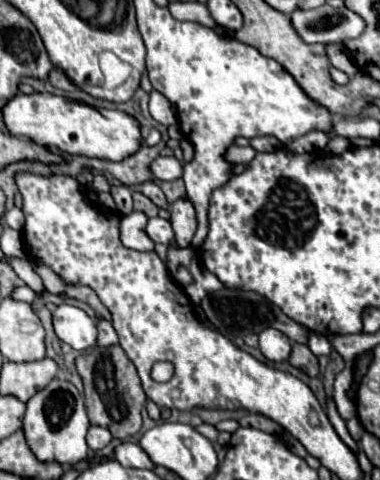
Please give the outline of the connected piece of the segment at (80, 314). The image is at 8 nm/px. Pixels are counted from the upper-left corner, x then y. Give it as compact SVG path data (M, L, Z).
M61 304L53 312L55 334L75 350L97 346L97 326L93 318L71 304Z

